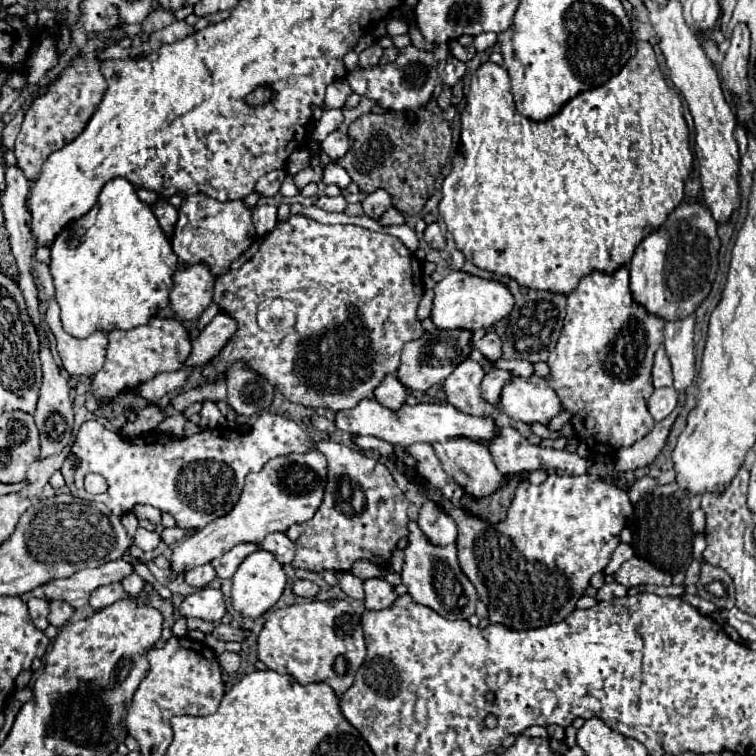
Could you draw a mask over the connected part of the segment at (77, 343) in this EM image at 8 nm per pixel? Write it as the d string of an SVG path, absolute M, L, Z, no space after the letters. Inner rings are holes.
M50 299L46 321L56 337L56 343L58 343L56 347L58 347L62 365L70 375L94 375L102 369L106 347L108 347L106 333L98 331L88 339L76 339L68 335L60 323L60 309L54 299Z

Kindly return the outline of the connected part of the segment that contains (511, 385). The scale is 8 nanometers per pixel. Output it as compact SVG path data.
M510 377L500 395L502 411L524 423L548 423L560 413L560 399L546 379L530 377Z

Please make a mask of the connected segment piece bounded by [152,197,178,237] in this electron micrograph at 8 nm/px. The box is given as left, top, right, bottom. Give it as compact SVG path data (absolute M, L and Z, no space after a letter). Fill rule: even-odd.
M158 197L158 201L152 205L152 211L154 211L156 219L160 221L160 227L164 229L164 233L168 237L172 237L172 231L174 231L176 219L178 219L178 211L174 209L174 205L170 205L164 197Z

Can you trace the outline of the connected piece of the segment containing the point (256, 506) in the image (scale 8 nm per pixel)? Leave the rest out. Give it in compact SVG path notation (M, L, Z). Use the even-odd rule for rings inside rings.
M312 449L308 453L290 453L284 457L270 459L258 473L246 475L246 485L234 509L226 513L226 517L218 517L204 529L196 531L194 535L186 537L184 541L172 547L170 581L186 571L210 563L216 557L222 557L238 543L262 543L268 533L286 531L294 523L306 523L322 503L324 487L326 487L326 457Z

